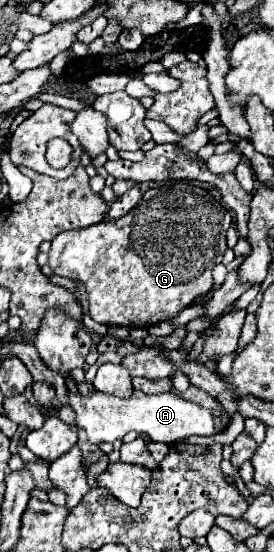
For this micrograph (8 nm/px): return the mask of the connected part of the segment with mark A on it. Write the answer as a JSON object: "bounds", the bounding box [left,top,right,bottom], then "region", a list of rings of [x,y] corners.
{"bounds":[69,391,215,443],"region":[[[91,391],[87,397],[77,393],[69,393],[71,409],[75,411],[75,427],[87,431],[91,443],[113,443],[115,439],[123,439],[129,431],[139,431],[147,435],[151,441],[175,443],[185,441],[193,435],[215,435],[215,423],[211,411],[199,407],[197,403],[179,399],[175,393],[155,393],[145,395],[141,391],[133,391],[127,399],[115,399],[111,395],[103,395],[99,391]]]}

